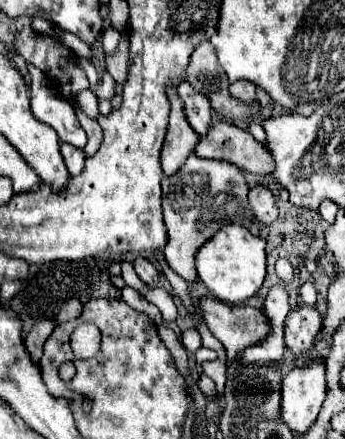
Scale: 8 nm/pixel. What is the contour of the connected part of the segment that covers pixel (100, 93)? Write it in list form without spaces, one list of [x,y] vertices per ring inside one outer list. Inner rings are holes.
[[[107,70],[105,71],[101,83],[98,84],[96,96],[98,99],[107,99],[107,101],[111,101],[111,99],[115,97],[115,81]]]

